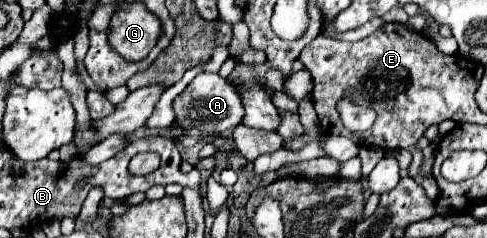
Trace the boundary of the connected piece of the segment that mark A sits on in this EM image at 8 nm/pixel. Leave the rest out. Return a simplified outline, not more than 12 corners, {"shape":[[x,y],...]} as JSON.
{"shape":[[199,73],[175,97],[175,123],[223,133],[243,119],[235,87]]}

